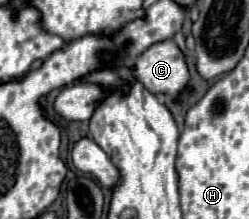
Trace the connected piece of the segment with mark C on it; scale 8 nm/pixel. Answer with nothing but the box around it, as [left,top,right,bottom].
[130,39,190,95]

